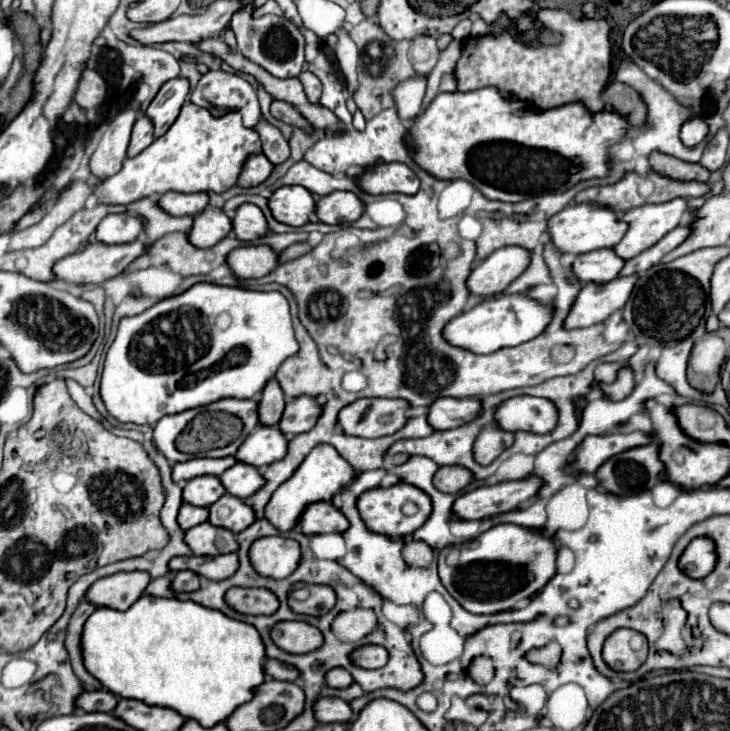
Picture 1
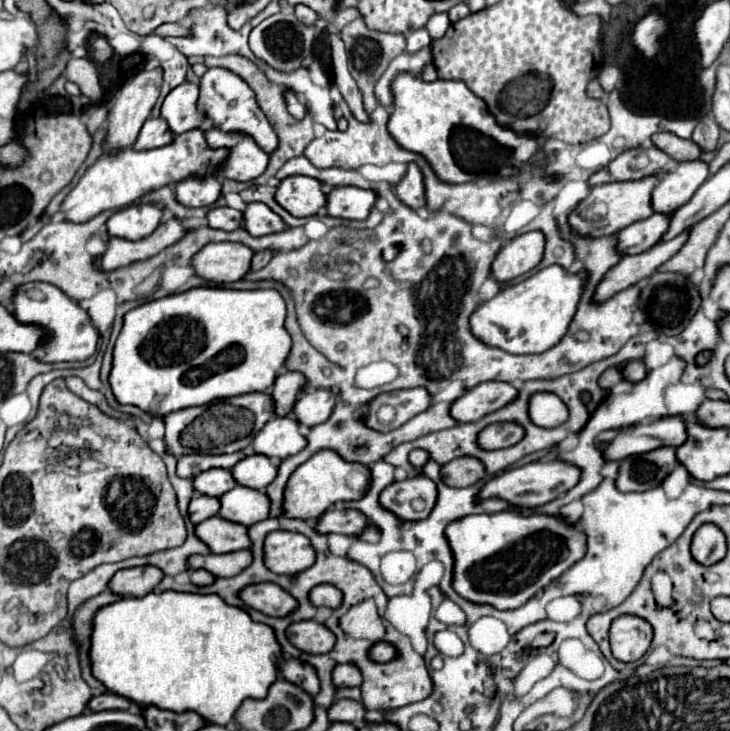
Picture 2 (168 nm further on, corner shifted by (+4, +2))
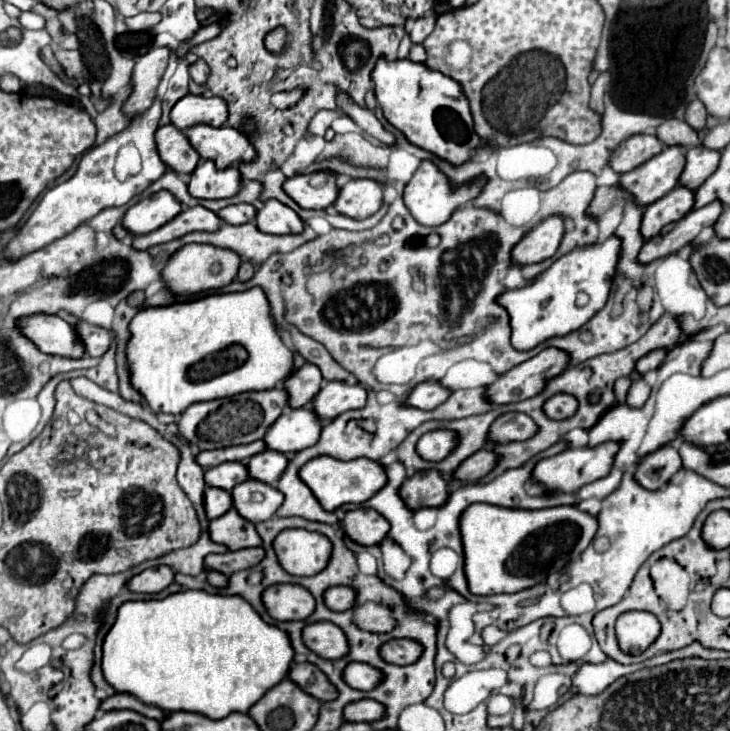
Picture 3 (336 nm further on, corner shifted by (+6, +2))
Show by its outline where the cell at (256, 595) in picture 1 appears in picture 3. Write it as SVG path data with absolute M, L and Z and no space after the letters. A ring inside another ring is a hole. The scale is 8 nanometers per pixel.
M274 584L262 592L262 602L274 620L306 620L314 612L314 598L296 584Z

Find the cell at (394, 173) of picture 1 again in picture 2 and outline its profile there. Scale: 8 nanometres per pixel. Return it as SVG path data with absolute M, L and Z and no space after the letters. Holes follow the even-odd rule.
M410 164L406 176L396 184L396 194L402 204L408 208L424 208L426 206L426 194L424 194L424 176L418 168L418 164Z

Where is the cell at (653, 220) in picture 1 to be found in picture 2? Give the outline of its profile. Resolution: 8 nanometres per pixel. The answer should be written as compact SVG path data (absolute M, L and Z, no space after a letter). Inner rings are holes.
M700 158L678 162L676 170L666 172L652 192L654 212L672 214L694 196L694 192L708 176L708 164Z

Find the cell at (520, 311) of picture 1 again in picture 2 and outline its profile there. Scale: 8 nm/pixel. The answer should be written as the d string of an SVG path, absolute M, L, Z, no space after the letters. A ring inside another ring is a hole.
M558 264L538 270L524 282L508 286L494 298L482 302L470 318L472 332L484 344L498 346L510 354L540 354L556 346L568 332L586 282L586 272L572 274Z

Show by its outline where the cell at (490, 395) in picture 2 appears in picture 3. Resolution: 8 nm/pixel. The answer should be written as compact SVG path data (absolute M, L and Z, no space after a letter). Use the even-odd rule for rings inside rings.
M546 348L546 350L542 350L538 356L530 358L528 362L522 362L520 366L516 366L516 368L512 368L512 370L508 370L506 374L498 376L496 382L492 382L490 386L486 386L484 398L486 398L490 404L510 404L510 402L520 402L520 400L532 398L532 396L536 396L536 394L544 388L544 378L558 376L558 374L564 372L566 368L568 368L568 356L566 356L562 350Z

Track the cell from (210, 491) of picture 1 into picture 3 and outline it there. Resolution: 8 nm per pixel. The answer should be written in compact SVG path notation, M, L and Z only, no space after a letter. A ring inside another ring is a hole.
M226 462L204 472L204 482L214 488L222 488L230 492L236 484L248 480L248 470L242 462Z

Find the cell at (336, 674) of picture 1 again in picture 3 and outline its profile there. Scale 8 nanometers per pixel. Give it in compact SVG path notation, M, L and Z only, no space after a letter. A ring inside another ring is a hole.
M350 662L346 668L344 668L344 674L342 674L344 682L350 686L350 688L356 688L356 690L372 690L382 674L380 670L376 670L374 666L370 664L362 664L362 662Z

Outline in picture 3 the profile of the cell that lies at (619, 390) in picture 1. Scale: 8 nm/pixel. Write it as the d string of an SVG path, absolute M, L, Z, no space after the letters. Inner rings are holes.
M654 350L646 356L642 356L638 362L636 362L636 372L640 374L646 374L648 370L656 370L662 362L664 362L664 356L666 356L668 350Z

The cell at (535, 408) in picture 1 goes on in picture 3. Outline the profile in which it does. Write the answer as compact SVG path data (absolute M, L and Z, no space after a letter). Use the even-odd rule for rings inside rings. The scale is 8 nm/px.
M554 394L542 406L544 414L550 420L566 420L576 412L576 408L578 408L578 402L570 394Z

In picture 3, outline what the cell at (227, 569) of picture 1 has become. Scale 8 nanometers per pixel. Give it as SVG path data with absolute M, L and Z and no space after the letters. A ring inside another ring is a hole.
M244 548L244 550L236 550L236 552L224 552L224 554L210 554L204 560L206 570L216 570L222 572L226 576L240 572L244 568L256 566L262 560L264 552L262 548Z

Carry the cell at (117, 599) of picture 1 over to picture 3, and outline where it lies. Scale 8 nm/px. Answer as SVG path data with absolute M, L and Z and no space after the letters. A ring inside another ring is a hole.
M168 566L146 568L144 572L140 572L128 580L128 590L156 594L156 592L164 590L168 584L172 584L172 580L174 580L174 572Z

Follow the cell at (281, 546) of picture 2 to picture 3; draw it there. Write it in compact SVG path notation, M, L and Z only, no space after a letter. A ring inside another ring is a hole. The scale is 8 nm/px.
M282 530L274 540L274 552L288 574L314 576L328 564L332 544L318 532Z

